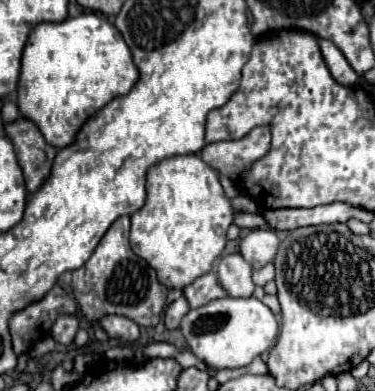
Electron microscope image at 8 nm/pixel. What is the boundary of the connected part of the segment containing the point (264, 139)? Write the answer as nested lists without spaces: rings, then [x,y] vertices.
[[[261,125],[251,129],[243,139],[205,145],[199,155],[215,171],[237,183],[241,175],[247,173],[257,159],[269,153],[269,147],[271,147],[271,127]]]

